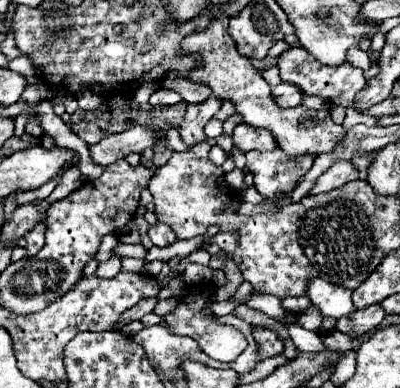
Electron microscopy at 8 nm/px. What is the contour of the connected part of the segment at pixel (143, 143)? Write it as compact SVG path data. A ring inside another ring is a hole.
M133 126L131 130L111 134L103 138L97 144L89 146L91 160L99 166L109 166L117 162L119 158L125 158L129 152L141 152L143 148L149 148L153 142L155 134L149 134L145 126Z

